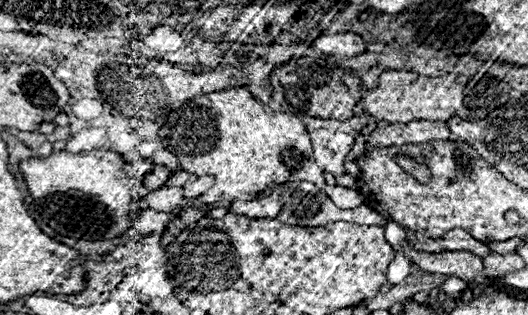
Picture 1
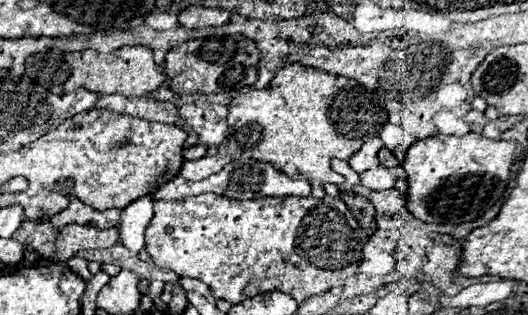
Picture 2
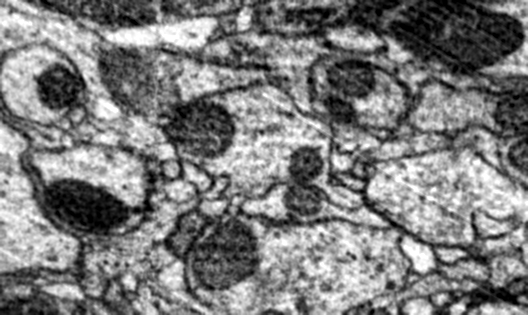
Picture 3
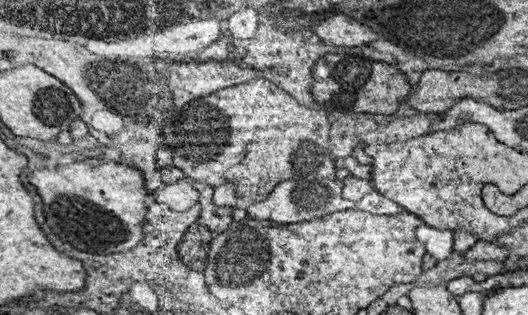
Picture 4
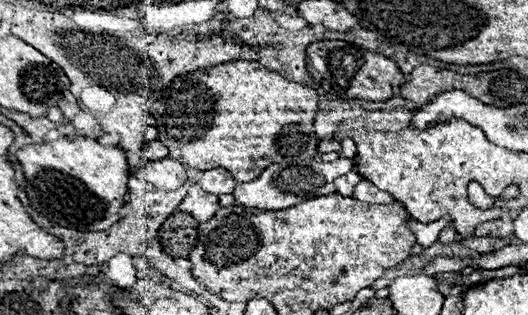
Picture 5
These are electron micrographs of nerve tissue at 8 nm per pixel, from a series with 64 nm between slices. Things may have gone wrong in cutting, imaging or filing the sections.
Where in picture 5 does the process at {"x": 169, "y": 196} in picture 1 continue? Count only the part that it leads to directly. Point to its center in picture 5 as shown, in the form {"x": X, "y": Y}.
{"x": 167, "y": 175}

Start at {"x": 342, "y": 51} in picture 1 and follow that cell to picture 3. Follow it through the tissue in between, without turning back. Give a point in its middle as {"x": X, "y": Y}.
{"x": 349, "y": 36}

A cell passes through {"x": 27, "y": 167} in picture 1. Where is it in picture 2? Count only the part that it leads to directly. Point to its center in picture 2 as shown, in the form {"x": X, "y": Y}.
{"x": 448, "y": 179}

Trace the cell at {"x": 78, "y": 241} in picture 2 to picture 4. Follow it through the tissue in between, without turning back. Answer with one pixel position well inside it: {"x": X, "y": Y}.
{"x": 483, "y": 252}

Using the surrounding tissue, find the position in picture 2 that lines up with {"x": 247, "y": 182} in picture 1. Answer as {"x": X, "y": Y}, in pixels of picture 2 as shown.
{"x": 293, "y": 163}

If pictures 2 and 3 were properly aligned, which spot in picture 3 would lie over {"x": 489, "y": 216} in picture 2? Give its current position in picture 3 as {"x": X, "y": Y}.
{"x": 65, "y": 223}

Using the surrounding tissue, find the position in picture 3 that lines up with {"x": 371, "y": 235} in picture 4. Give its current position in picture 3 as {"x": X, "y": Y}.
{"x": 360, "y": 242}

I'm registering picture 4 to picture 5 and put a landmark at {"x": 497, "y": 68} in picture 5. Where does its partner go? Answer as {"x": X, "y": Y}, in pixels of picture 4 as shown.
{"x": 508, "y": 68}

